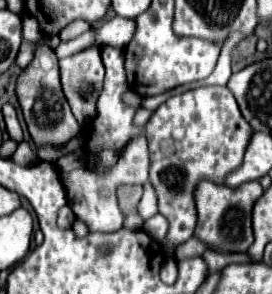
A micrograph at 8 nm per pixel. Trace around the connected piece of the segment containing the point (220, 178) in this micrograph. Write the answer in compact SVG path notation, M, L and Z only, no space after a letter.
M198 87L162 103L144 125L150 151L150 183L158 197L158 211L168 219L168 233L162 245L172 251L188 241L196 227L194 191L202 179L224 184L226 175L242 165L252 127L242 117L228 87Z

